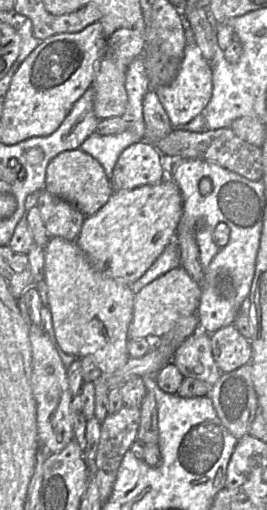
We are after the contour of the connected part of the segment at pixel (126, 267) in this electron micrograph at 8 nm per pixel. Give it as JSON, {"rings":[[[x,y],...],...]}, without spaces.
{"rings":[[[165,178],[157,184],[148,184],[131,190],[114,191],[108,201],[93,215],[85,216],[75,242],[90,262],[108,276],[132,285],[155,262],[177,232],[183,213],[183,198],[177,184]]]}

